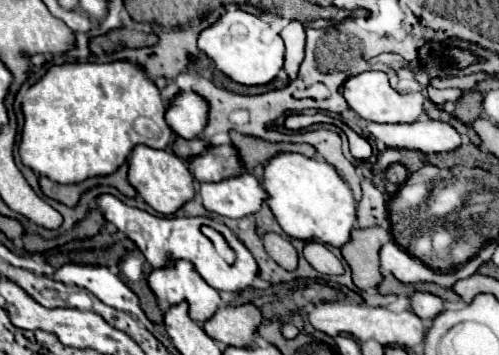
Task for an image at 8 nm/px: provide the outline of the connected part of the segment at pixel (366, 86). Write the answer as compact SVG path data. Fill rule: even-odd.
M365 71L355 77L349 77L347 83L343 85L343 95L355 113L375 123L413 123L419 119L423 111L423 103L425 103L425 97L421 91L415 91L413 95L399 95L389 85L387 73L383 71Z

